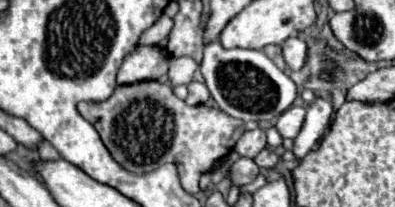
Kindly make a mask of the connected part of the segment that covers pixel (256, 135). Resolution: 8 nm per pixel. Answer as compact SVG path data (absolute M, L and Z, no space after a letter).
M254 129L254 131L246 131L238 143L234 145L234 151L240 157L250 157L254 159L262 149L266 147L266 133L262 129Z

